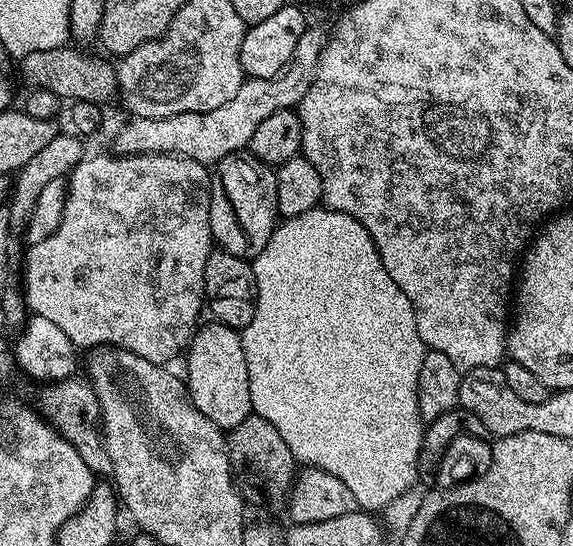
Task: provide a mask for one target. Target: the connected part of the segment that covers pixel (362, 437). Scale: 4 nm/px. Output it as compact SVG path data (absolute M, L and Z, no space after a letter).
M323 205L277 222L270 241L266 241L266 249L262 249L262 253L251 260L250 270L256 279L256 308L250 325L243 327L240 340L246 353L246 369L250 373L253 412L278 429L282 441L290 445L290 453L296 458L297 464L317 467L338 477L338 481L342 481L342 485L354 493L357 508L369 513L383 512L384 507L394 501L394 497L400 497L411 487L417 486L420 450L426 426L425 420L420 418L418 405L418 373L422 369L426 348L422 337L418 337L414 309L406 293L402 293L402 289L394 285L394 277L386 273L386 265L382 265L382 257L367 229L354 217L341 211L332 211Z

